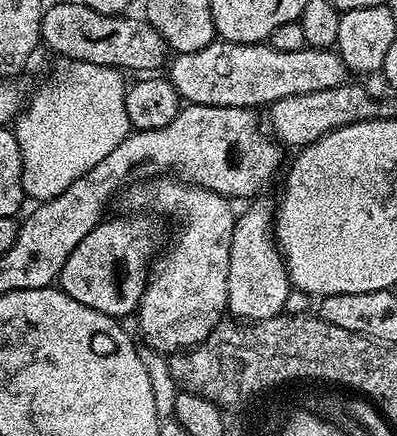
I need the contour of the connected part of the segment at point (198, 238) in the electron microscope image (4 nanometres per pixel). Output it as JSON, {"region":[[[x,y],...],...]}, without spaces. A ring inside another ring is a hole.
{"region":[[[171,176],[161,177],[141,190],[144,191],[136,198],[138,205],[149,206],[160,214],[176,214],[181,222],[180,235],[155,261],[138,307],[143,341],[159,354],[171,356],[199,346],[225,317],[230,248],[237,215],[232,214],[233,203],[229,199]]]}

